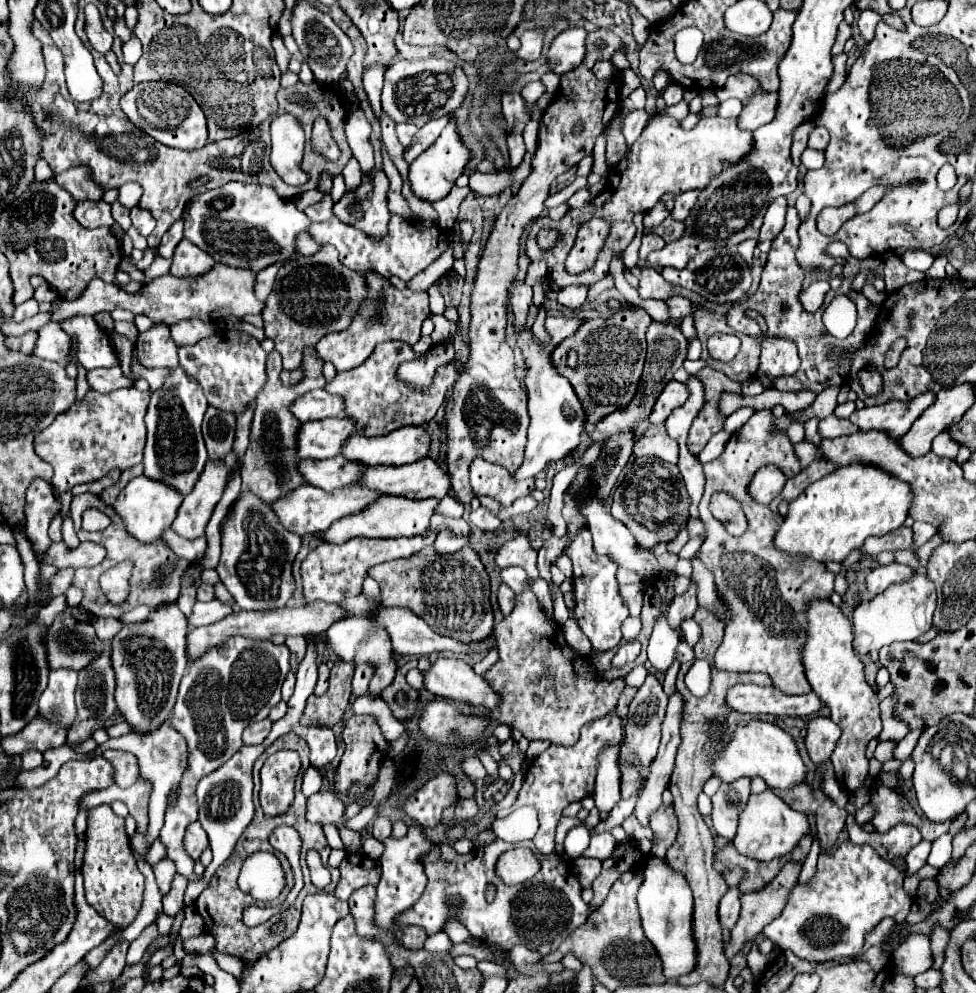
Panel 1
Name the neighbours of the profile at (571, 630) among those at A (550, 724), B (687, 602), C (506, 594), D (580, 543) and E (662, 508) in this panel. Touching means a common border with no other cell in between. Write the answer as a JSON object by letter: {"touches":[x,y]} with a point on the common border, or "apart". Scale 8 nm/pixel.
{"A":{"touches":[568,643]},"B":"apart","C":"apart","D":{"touches":[582,632]},"E":"apart"}

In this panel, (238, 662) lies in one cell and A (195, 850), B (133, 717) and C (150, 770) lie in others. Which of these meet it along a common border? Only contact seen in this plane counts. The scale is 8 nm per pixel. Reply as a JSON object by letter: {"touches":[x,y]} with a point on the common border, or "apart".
{"A":{"touches":[184,840]},"B":{"touches":[178,691]},"C":{"touches":[187,746]}}

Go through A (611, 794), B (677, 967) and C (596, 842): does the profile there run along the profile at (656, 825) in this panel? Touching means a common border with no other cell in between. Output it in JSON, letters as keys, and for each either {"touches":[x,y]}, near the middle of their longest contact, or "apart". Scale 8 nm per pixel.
{"A":"apart","B":{"touches":[657,856]},"C":"apart"}

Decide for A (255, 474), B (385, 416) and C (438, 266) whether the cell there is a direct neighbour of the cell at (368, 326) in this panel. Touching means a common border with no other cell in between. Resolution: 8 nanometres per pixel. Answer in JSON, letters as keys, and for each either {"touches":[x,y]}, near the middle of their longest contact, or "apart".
{"A":{"touches":[318,354]},"B":{"touches":[374,350]},"C":{"touches":[414,290]}}

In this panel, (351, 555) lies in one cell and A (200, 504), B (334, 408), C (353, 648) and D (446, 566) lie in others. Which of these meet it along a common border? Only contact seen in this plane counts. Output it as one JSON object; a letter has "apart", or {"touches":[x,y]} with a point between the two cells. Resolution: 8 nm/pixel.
{"A":"apart","B":"apart","C":{"touches":[349,595]},"D":{"touches":[395,558]}}

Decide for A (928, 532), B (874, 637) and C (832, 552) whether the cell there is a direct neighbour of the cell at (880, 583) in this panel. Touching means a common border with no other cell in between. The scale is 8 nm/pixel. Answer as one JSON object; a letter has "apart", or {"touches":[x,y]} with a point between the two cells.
{"A":"apart","B":{"touches":[892,584]},"C":"apart"}

